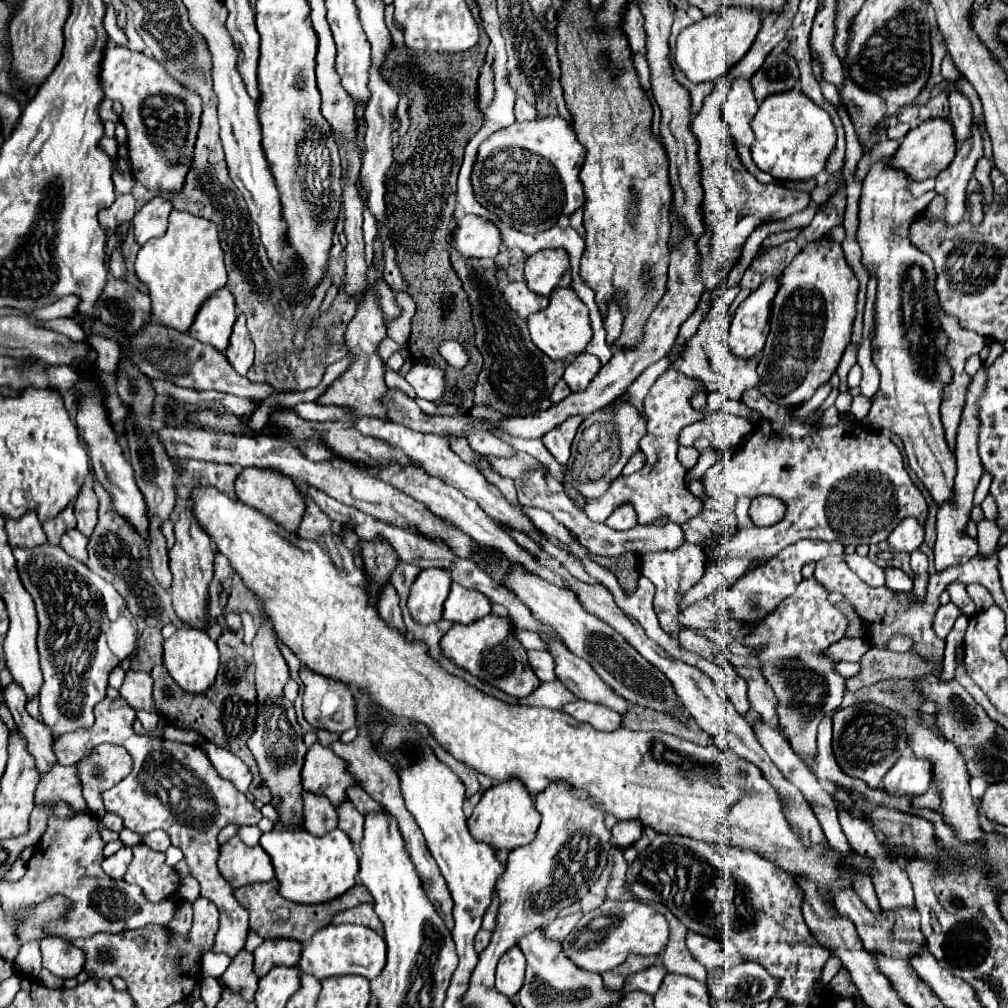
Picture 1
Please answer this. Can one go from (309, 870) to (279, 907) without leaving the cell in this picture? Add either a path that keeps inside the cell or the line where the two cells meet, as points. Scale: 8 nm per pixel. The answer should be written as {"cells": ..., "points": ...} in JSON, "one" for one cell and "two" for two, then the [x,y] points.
{"cells":"two","points":[[274,879],[279,883],[279,894],[285,900],[296,902],[297,904],[324,904],[325,902],[337,899]]}

